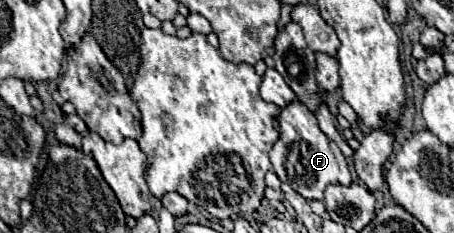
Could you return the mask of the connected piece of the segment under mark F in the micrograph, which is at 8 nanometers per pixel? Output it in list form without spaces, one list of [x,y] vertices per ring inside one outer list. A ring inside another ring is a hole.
[[[293,100],[285,108],[281,108],[279,140],[275,142],[269,156],[271,156],[273,172],[279,176],[279,180],[289,184],[305,200],[323,200],[323,190],[329,182],[337,182],[345,186],[349,186],[351,182],[349,164],[341,154],[339,146],[321,132],[315,114],[299,100]],[[287,160],[291,162],[287,164]]]

